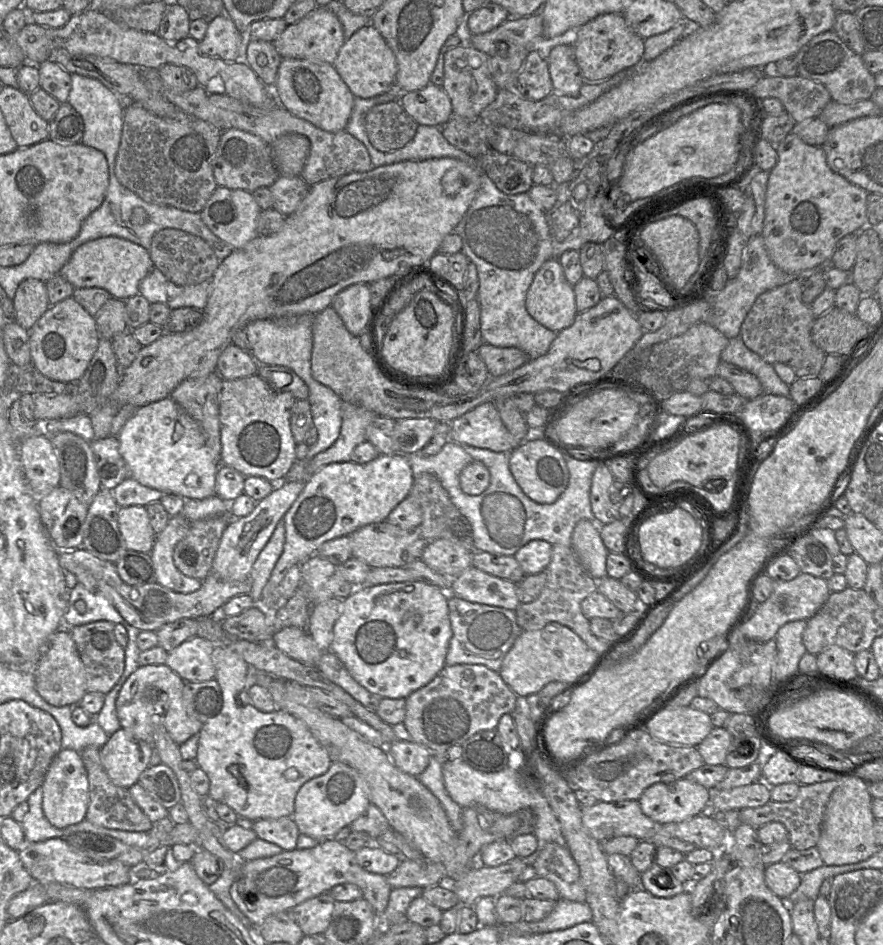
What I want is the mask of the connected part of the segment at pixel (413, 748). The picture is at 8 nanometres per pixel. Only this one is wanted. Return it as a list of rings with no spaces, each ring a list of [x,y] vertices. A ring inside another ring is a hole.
[[[403,734],[398,740],[387,745],[387,754],[399,770],[414,777],[424,772],[432,758],[432,753],[426,747]]]

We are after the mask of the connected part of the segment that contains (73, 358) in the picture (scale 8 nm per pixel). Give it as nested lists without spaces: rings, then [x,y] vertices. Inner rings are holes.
[[[73,297],[51,305],[29,331],[32,365],[47,378],[77,383],[86,371],[100,339],[95,317]]]

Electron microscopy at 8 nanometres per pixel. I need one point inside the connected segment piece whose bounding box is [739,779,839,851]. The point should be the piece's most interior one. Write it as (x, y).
(802, 817)

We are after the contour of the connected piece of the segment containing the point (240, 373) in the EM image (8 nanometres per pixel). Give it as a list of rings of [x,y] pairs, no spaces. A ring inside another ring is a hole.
[[[231,343],[220,354],[216,371],[224,380],[234,380],[256,374],[258,367],[250,352]]]

